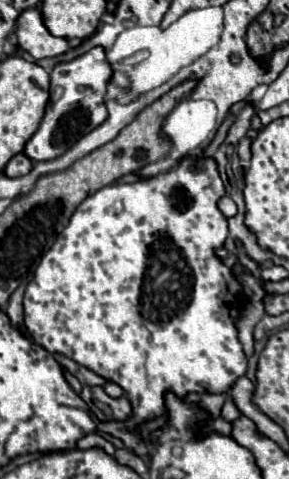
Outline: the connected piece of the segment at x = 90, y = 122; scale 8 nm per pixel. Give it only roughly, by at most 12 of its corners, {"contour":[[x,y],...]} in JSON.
{"contour":[[96,46],[54,66],[44,120],[24,148],[62,156],[108,118],[112,78]]}

